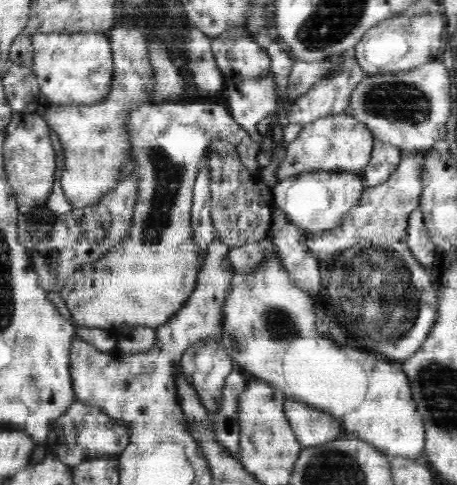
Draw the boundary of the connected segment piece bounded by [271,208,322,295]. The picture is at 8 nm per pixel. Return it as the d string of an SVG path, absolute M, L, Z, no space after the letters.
M276 208L272 218L273 241L277 250L280 250L284 267L298 288L318 295L322 288L321 269L306 243L308 233L289 223L283 210Z

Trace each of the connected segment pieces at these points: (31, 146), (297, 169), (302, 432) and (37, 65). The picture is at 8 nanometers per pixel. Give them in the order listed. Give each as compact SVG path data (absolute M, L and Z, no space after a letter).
M17 113L5 128L3 144L6 180L14 191L21 213L45 206L56 182L56 153L50 141L50 128L39 113Z
M346 113L320 115L314 122L303 126L294 142L286 147L284 160L277 168L277 184L283 179L310 171L338 171L360 173L369 164L375 137L371 130L356 117Z
M285 400L284 410L290 427L293 428L294 435L303 448L318 446L345 434L341 420L302 400Z
M36 34L32 36L32 69L50 106L98 105L113 90L113 49L108 34Z

